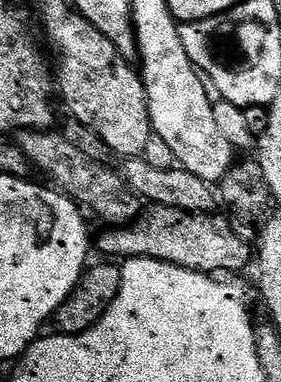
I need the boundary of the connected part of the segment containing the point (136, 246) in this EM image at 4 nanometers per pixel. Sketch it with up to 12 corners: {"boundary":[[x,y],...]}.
{"boundary":[[152,205],[105,228],[108,259],[228,275],[254,249],[224,217]]}

